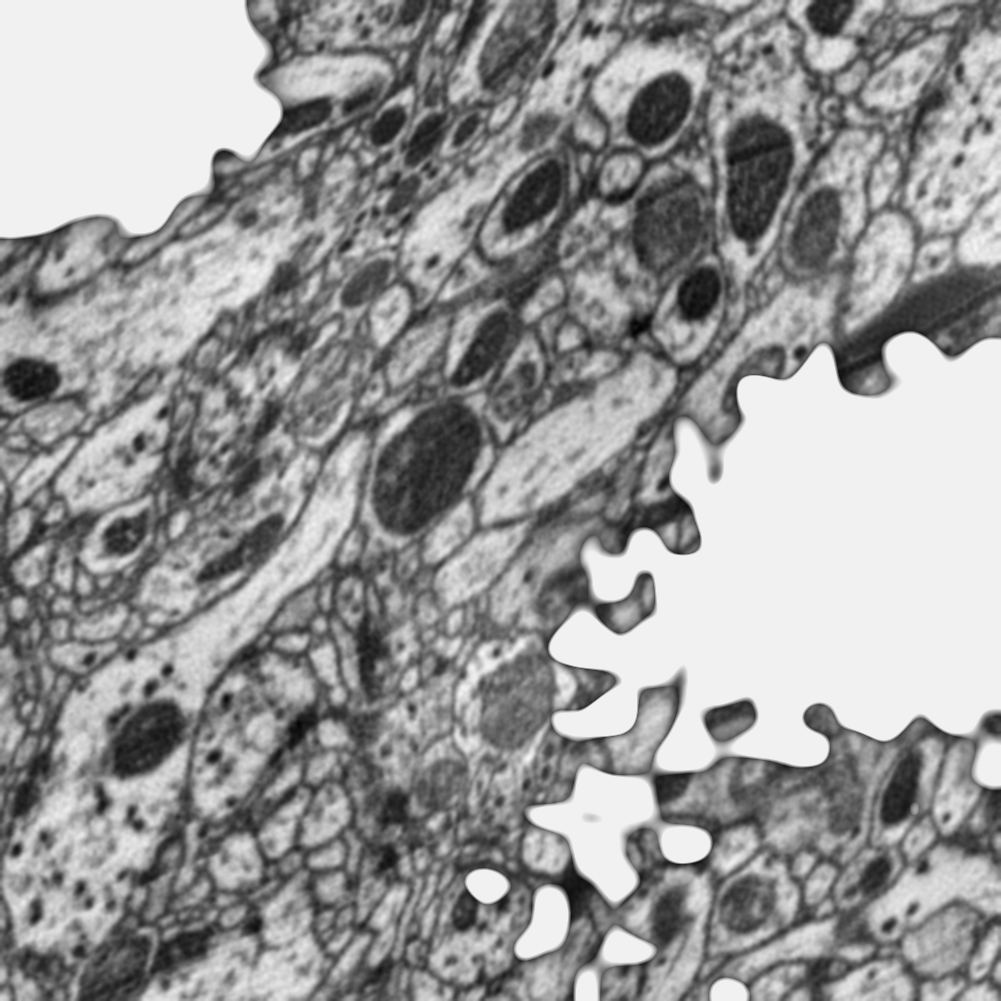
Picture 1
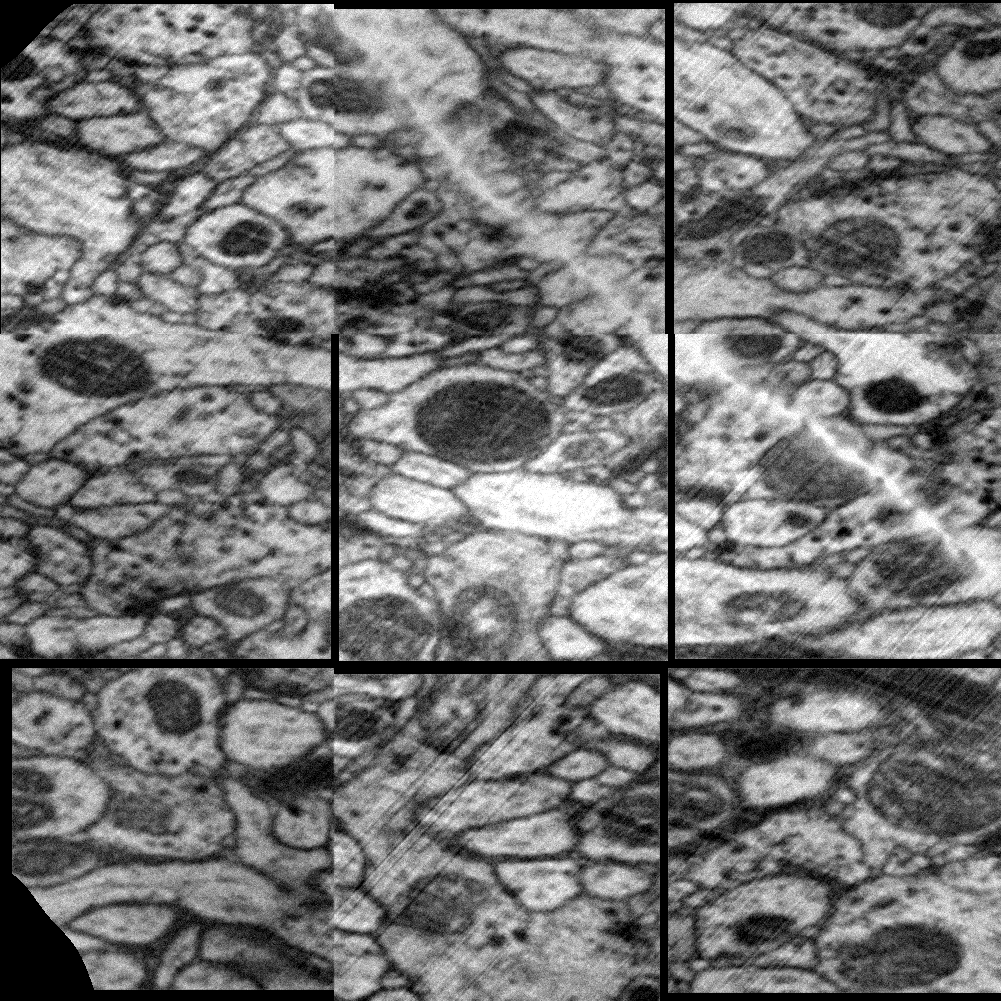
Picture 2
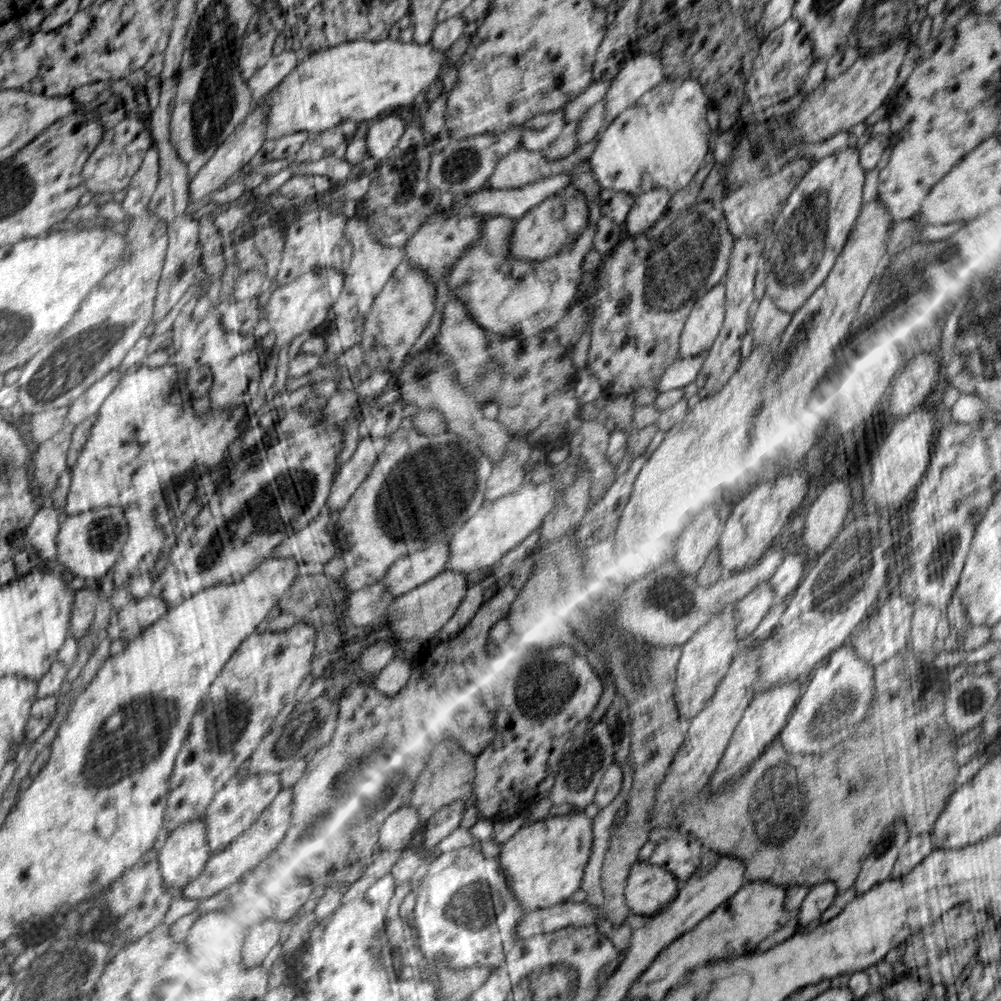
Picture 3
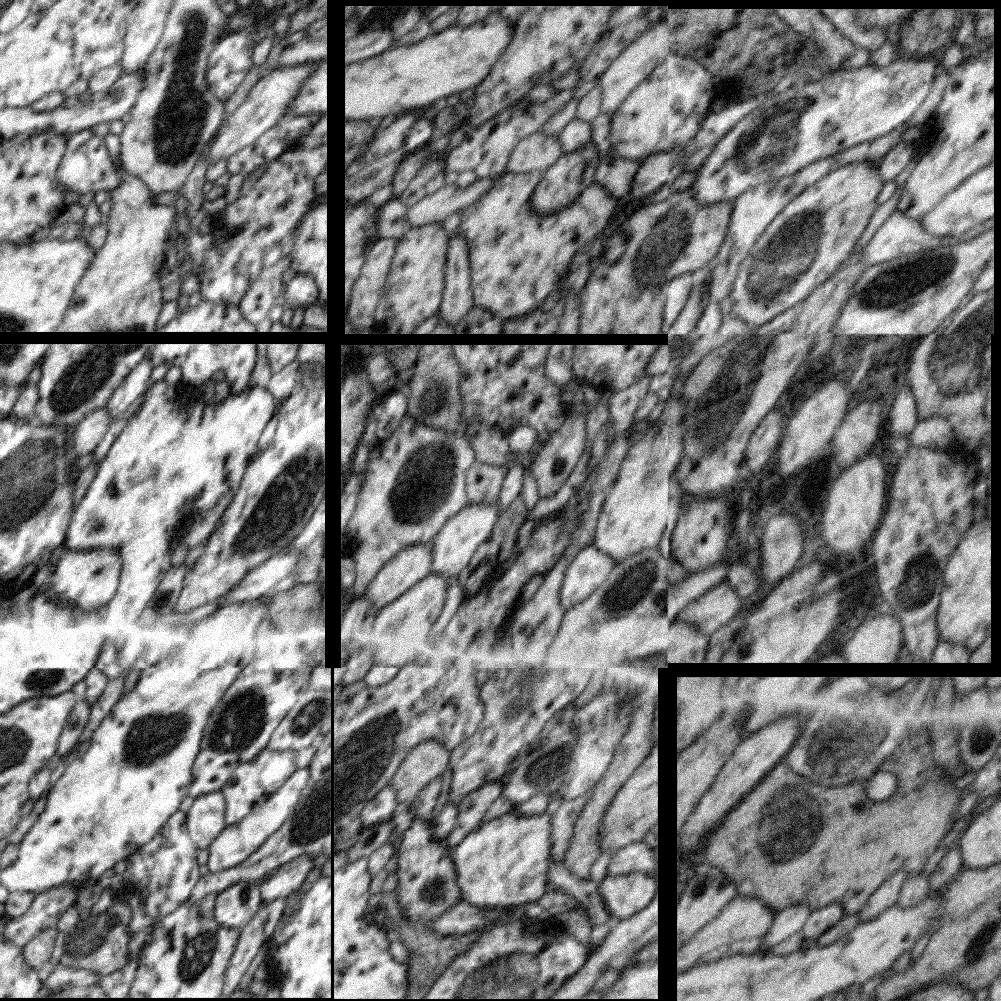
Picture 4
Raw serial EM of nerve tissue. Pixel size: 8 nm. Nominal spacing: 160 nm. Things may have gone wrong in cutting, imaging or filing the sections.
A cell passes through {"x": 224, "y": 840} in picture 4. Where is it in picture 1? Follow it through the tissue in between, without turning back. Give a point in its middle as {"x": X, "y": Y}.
{"x": 332, "y": 810}

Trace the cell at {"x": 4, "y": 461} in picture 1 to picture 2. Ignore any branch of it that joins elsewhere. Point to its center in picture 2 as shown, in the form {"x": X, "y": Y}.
{"x": 277, "y": 109}

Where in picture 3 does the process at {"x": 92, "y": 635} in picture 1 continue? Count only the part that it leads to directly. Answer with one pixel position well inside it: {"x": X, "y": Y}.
{"x": 143, "y": 613}

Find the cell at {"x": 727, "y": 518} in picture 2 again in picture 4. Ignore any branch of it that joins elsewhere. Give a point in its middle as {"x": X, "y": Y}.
{"x": 668, "y": 306}

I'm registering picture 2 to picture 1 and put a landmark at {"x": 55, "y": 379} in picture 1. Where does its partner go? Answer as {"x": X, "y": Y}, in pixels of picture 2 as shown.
{"x": 362, "y": 75}

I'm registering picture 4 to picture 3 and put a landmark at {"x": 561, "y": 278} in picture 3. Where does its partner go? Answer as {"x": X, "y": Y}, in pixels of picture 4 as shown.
{"x": 545, "y": 255}

